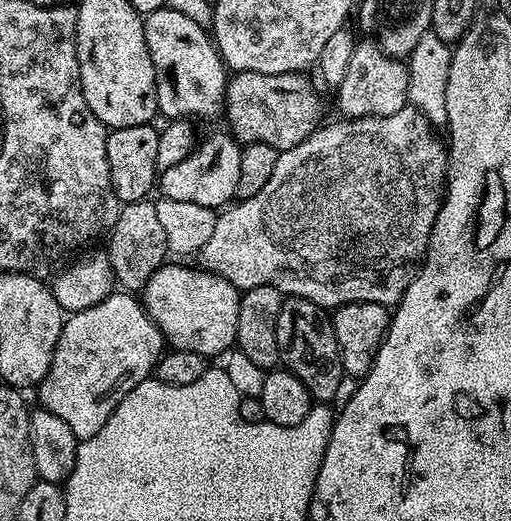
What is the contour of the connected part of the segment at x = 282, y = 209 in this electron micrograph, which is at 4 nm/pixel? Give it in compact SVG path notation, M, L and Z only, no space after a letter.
M412 107L395 111L395 115L382 117L354 117L337 119L334 125L322 124L316 133L312 133L303 143L278 152L275 171L271 171L271 179L255 195L238 200L217 214L215 232L200 251L199 265L208 273L227 279L238 291L251 287L270 285L283 295L302 297L311 303L320 305L326 311L332 311L347 303L379 303L386 307L396 306L407 287L417 274L419 262L425 256L425 248L431 235L431 227L441 210L441 199L445 195L445 172L449 166L449 154L444 140L436 137L434 126L427 118Z

